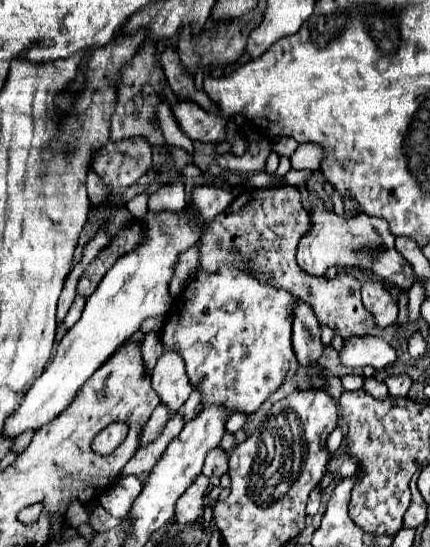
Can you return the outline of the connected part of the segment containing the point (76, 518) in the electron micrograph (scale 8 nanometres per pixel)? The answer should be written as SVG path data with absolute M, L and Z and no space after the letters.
M72 502L70 508L68 508L68 512L66 512L66 518L68 518L68 522L70 522L74 528L78 528L80 524L86 524L86 522L88 522L88 510L86 510L86 506L80 504L80 502Z

